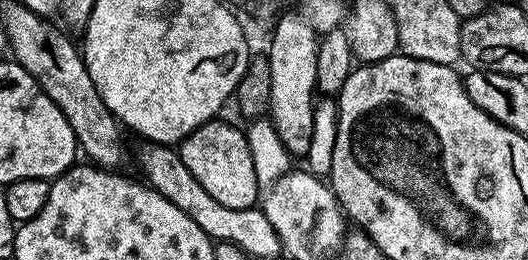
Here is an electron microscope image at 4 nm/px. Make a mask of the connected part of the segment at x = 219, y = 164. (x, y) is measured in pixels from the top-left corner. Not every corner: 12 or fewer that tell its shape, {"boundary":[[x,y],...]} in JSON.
{"boundary":[[207,121],[178,146],[218,203],[251,209],[262,187],[248,138]]}

